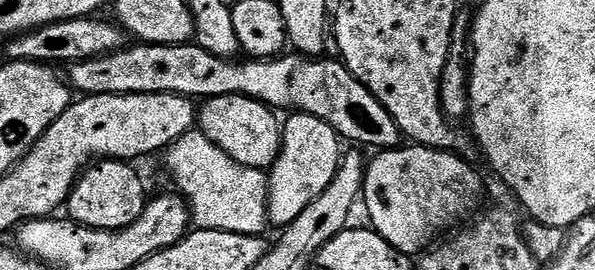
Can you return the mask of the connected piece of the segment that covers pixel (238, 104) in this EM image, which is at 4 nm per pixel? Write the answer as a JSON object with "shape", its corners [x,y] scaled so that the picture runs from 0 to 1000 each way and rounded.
{"shape":[[[382,348],[351,363],[334,396],[333,478],[353,515],[380,578],[400,593],[413,622],[455,633],[464,581],[471,574],[474,522],[474,452],[464,441],[455,393],[444,389],[430,363],[410,348]]]}

